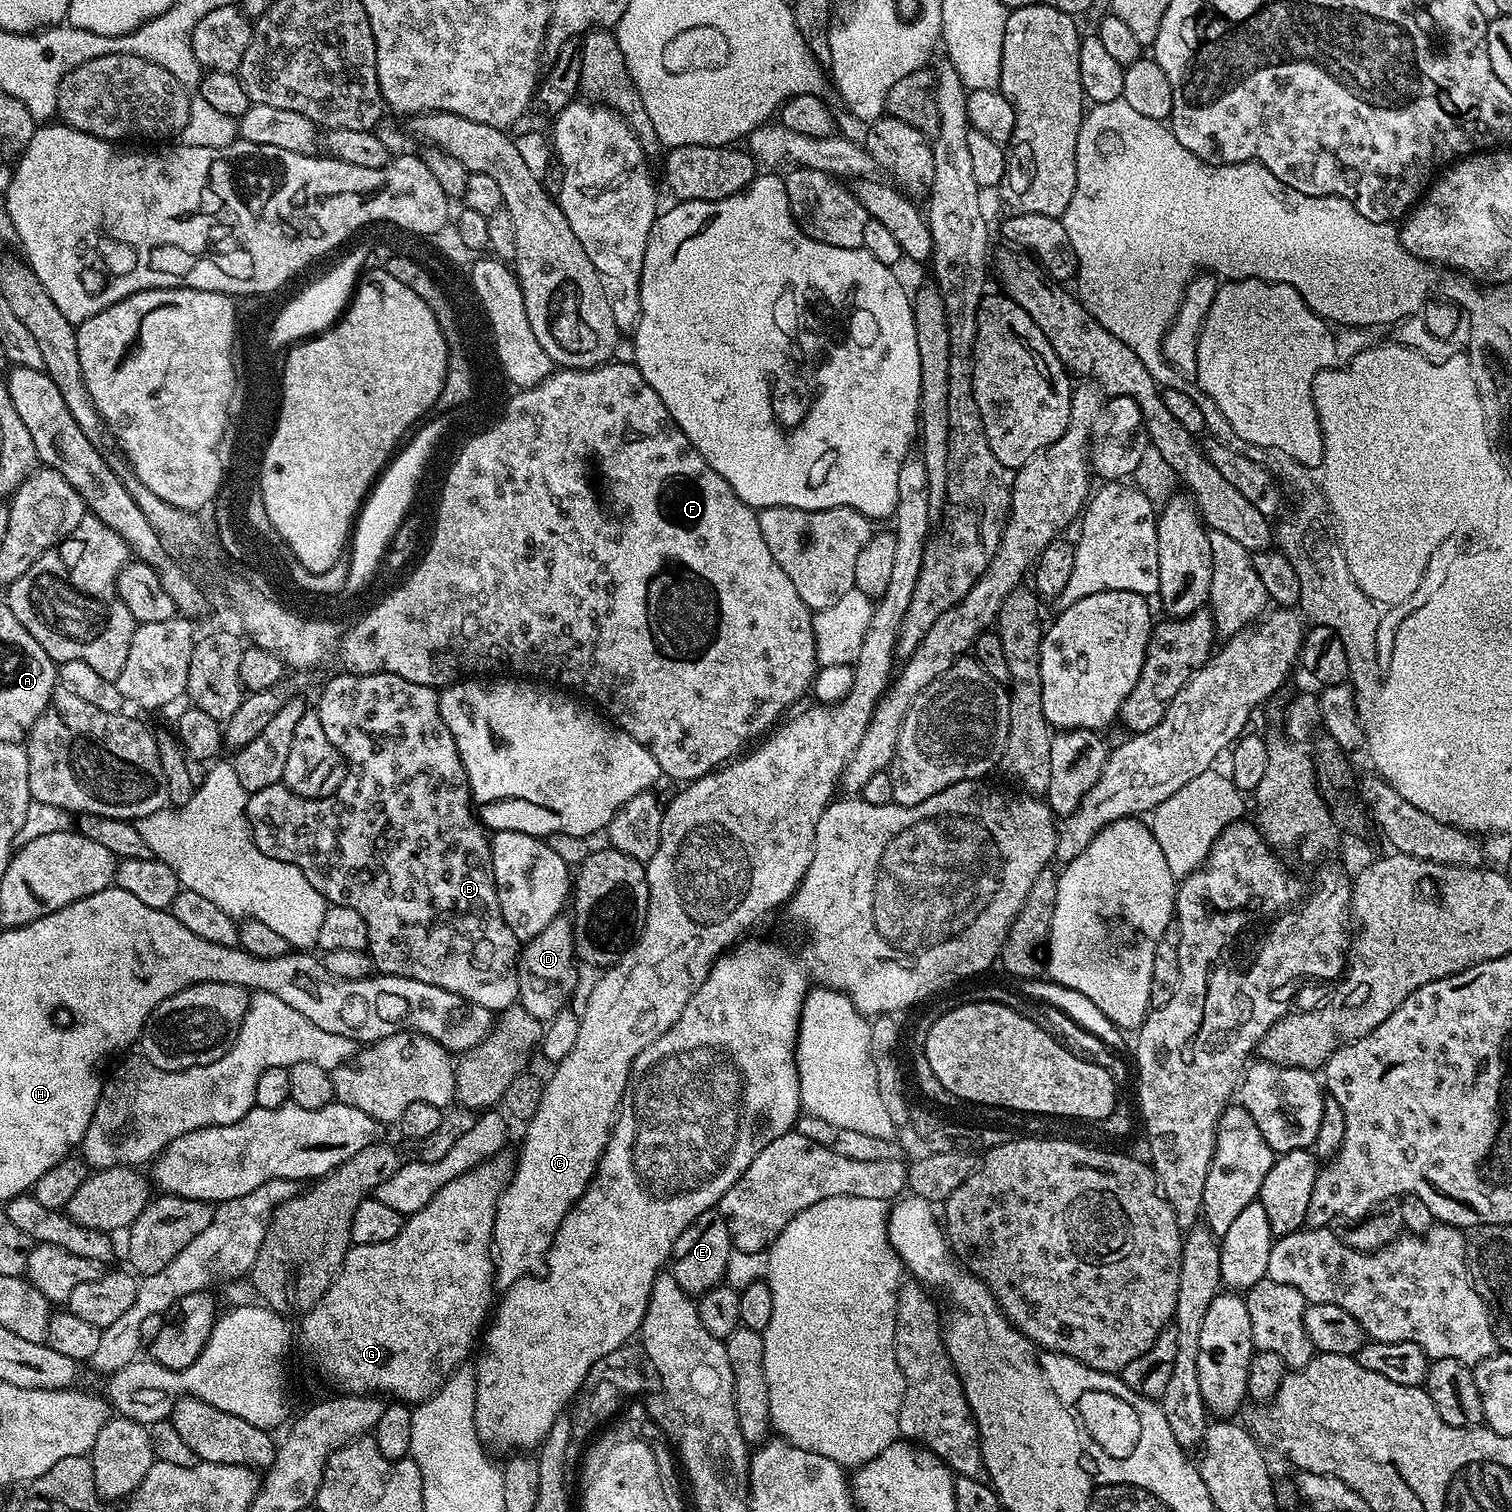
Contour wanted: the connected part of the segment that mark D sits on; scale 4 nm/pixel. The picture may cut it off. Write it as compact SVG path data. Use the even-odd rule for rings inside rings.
M564 916L556 917L545 930L542 930L542 934L536 935L523 945L517 957L519 1005L536 1020L551 1021L565 1005L563 995L576 984L578 976L574 962L576 963L576 955L571 921Z

